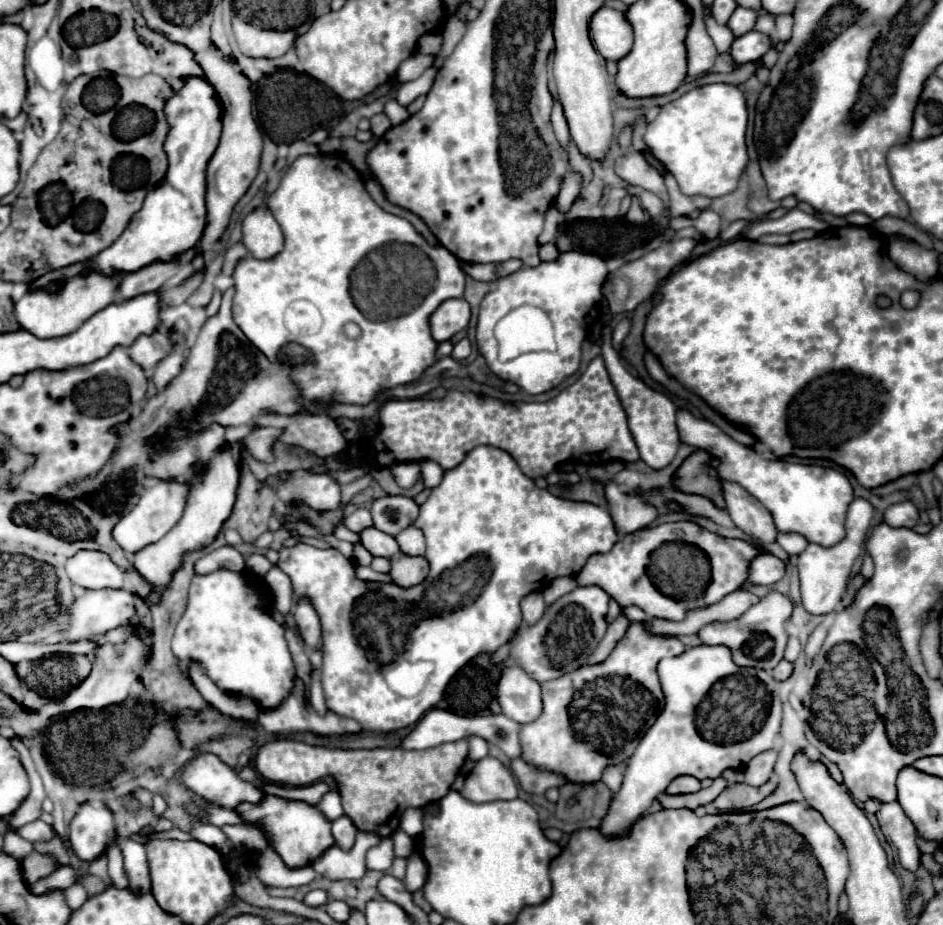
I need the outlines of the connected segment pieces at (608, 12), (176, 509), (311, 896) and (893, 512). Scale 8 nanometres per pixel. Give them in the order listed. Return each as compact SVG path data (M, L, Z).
M603 6L591 20L591 42L605 60L621 60L633 48L633 26L623 12Z
M159 480L155 486L147 488L139 502L133 506L131 512L127 512L117 526L113 528L113 538L115 542L129 554L139 552L141 548L145 548L147 544L153 544L157 540L161 540L177 522L179 516L183 514L183 500L187 498L187 488L183 488L183 484L167 484L163 480Z
M311 890L311 892L305 896L303 902L305 902L307 906L315 906L315 908L319 908L319 906L325 906L327 900L329 900L327 892L323 892L323 890Z
M905 500L905 502L899 502L899 504L893 504L885 510L885 522L893 528L913 528L919 520L919 512L915 508L913 502Z

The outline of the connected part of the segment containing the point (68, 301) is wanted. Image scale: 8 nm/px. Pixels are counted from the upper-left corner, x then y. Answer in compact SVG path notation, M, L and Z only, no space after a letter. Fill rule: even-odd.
M79 264L79 266L61 270L61 272L71 272L71 280L67 280L67 288L63 288L63 292L59 292L59 296L47 296L47 292L43 292L43 288L39 288L39 292L35 292L35 288L33 288L21 300L15 302L13 314L23 330L35 334L37 338L67 336L67 334L75 332L75 328L79 328L79 324L83 324L95 312L103 310L107 304L113 302L119 280L103 280L103 276L87 276L87 280L83 280L83 276L79 276L79 268L83 268L83 266Z

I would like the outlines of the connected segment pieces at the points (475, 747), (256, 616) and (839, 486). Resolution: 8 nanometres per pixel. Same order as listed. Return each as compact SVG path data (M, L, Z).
M471 736L469 738L469 760L481 760L483 756L487 756L487 742L479 736Z
M217 570L203 576L193 576L191 588L189 588L189 604L179 620L171 650L175 654L175 662L183 676L189 676L189 662L199 662L207 676L227 694L243 696L247 700L253 700L261 710L277 708L283 700L289 698L295 686L295 664L285 640L285 628L273 620L271 616L271 604L273 594L267 586L267 582L261 576L245 574L245 572L231 572L231 570Z
M685 410L677 414L677 430L681 442L707 450L715 458L719 458L719 476L723 476L723 480L741 484L761 504L765 504L775 518L777 530L803 534L809 542L823 546L831 546L843 540L847 506L855 498L853 488L843 472L835 468L791 463L783 459L765 460L753 448L743 446L723 434L713 422L699 420Z

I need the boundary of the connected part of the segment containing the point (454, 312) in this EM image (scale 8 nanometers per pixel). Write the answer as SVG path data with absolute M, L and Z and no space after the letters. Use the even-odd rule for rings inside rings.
M463 298L445 300L433 314L431 314L431 332L437 342L449 340L459 330L469 324L471 308Z

